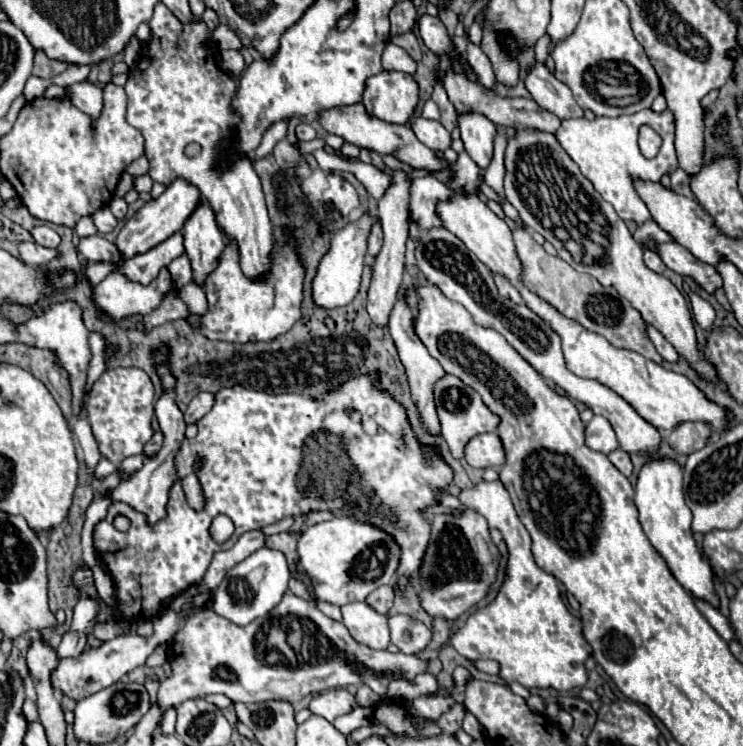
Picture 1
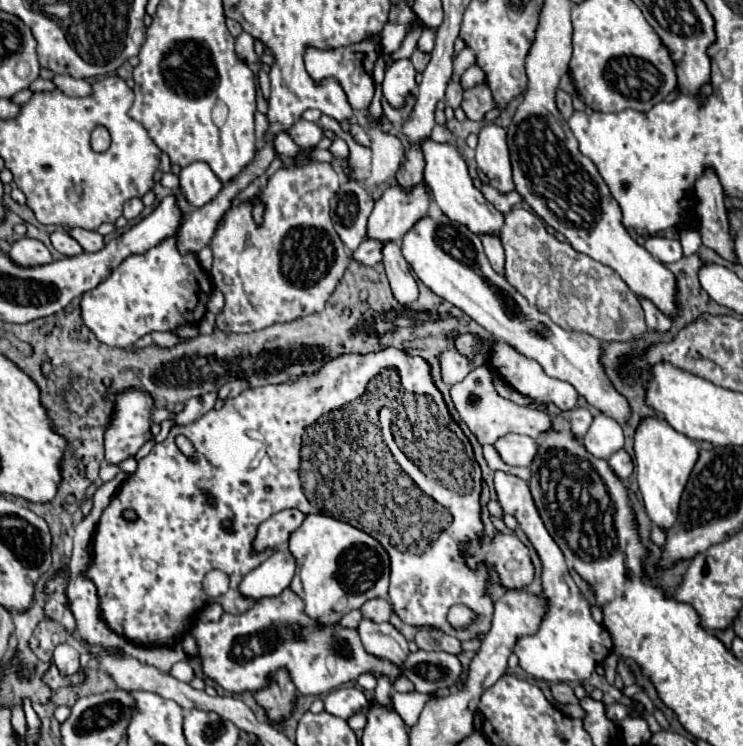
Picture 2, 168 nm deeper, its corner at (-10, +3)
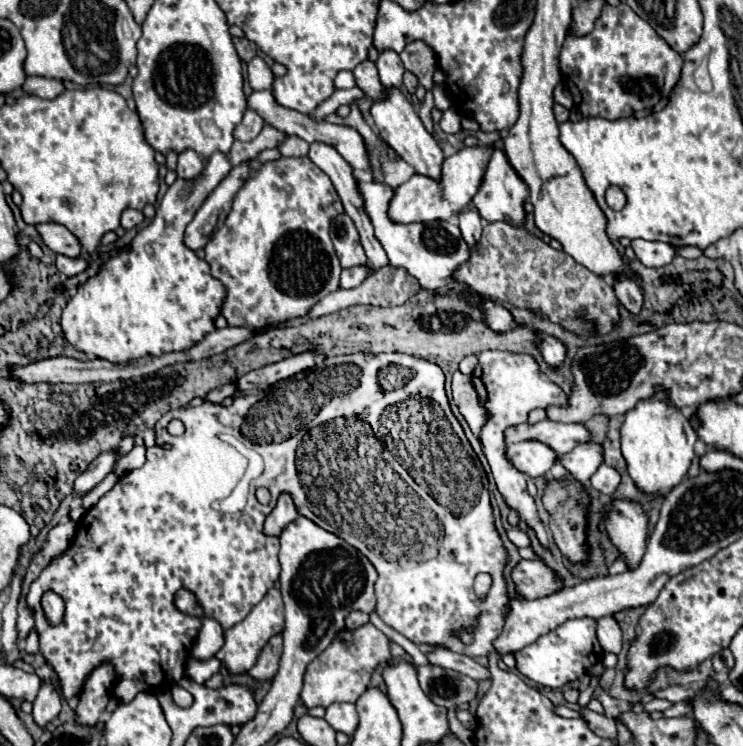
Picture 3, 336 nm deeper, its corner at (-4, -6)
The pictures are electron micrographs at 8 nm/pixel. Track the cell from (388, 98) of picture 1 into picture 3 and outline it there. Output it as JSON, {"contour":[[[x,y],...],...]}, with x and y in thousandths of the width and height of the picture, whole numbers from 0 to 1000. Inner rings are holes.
{"contour":[[[528,67],[511,70],[506,91],[509,91],[511,110],[514,110],[517,118],[536,118],[536,121],[541,121],[549,129],[549,123],[546,123],[546,118],[541,113],[544,86],[541,86],[541,80],[538,80],[538,75],[533,70],[528,70]]]}

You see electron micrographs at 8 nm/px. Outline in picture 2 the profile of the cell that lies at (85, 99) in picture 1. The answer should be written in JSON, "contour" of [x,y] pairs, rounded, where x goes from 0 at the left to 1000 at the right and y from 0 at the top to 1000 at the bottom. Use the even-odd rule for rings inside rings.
{"contour":[[[75,101],[70,109],[83,125],[89,125],[94,130],[116,130],[124,122],[124,117],[116,106],[100,106],[94,101]]]}

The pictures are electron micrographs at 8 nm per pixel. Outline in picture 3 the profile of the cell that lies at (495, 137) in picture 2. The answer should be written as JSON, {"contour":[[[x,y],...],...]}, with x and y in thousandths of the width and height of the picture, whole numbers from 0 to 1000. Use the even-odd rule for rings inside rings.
{"contour":[[[673,198],[662,201],[662,209],[654,220],[651,236],[649,236],[649,247],[641,257],[641,263],[635,265],[635,271],[643,279],[643,287],[657,295],[657,298],[668,298],[668,295],[678,295],[689,303],[700,303],[700,298],[705,295],[705,268],[711,265],[711,252],[705,252],[705,244],[700,241],[700,236],[694,236],[692,225],[684,220],[678,204]]]}

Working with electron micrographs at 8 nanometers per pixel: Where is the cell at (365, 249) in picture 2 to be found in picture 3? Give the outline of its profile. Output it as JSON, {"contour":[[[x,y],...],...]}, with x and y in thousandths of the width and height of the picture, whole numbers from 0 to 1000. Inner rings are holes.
{"contour":[[[474,357],[474,359],[463,359],[460,362],[460,373],[458,373],[458,383],[460,386],[479,386],[485,383],[493,370],[495,370],[495,359],[493,357]]]}

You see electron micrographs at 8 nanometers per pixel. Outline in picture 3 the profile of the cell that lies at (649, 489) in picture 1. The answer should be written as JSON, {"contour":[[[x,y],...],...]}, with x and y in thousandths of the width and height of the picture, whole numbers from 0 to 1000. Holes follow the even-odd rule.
{"contour":[[[883,528],[875,536],[864,536],[840,558],[837,568],[837,611],[845,622],[848,641],[859,657],[888,668],[923,641],[939,590],[929,563],[915,550],[899,544],[894,531],[896,528]]]}

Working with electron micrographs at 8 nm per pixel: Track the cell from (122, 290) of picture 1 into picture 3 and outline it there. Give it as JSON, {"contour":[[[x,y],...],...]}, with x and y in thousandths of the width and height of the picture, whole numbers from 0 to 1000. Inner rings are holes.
{"contour":[[[355,169],[353,177],[339,188],[339,190],[323,190],[318,188],[312,193],[310,206],[296,206],[291,204],[280,217],[277,225],[272,231],[272,236],[264,244],[253,244],[253,241],[237,241],[226,257],[221,260],[207,295],[188,308],[188,314],[178,322],[175,335],[172,338],[159,338],[159,343],[148,346],[135,365],[121,373],[118,378],[113,378],[110,383],[105,383],[105,391],[94,399],[92,410],[83,418],[83,442],[86,442],[86,453],[102,464],[105,469],[116,472],[118,477],[129,477],[137,483],[148,483],[148,485],[167,485],[167,483],[178,483],[183,477],[215,477],[221,472],[231,472],[231,469],[248,469],[256,466],[258,461],[269,458],[280,445],[288,442],[288,426],[296,421],[296,408],[301,402],[301,383],[285,373],[283,367],[283,357],[277,349],[269,349],[245,322],[248,316],[248,306],[256,300],[256,295],[261,292],[264,282],[272,276],[272,271],[277,268],[277,263],[293,249],[293,244],[323,217],[345,212],[353,201],[358,198],[374,198],[388,182],[366,169]]]}

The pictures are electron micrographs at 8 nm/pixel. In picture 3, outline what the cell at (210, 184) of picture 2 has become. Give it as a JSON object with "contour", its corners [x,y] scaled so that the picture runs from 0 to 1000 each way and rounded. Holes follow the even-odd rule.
{"contour":[[[253,201],[253,204],[240,206],[240,225],[237,225],[240,239],[245,239],[245,241],[266,241],[272,228],[275,228],[275,217],[264,209],[264,204]]]}

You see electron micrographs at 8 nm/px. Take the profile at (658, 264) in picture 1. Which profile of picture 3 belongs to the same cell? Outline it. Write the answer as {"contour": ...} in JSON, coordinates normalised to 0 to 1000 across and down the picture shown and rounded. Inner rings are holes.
{"contour":[[[851,322],[851,332],[856,338],[856,346],[872,359],[894,359],[910,343],[910,335],[894,324]]]}

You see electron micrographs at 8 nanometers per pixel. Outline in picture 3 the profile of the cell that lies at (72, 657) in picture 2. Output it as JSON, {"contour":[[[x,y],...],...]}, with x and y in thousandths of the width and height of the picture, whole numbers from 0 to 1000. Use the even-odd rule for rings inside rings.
{"contour":[[[57,914],[57,922],[46,938],[46,952],[43,960],[48,971],[62,973],[70,968],[81,954],[81,928],[73,914]]]}

